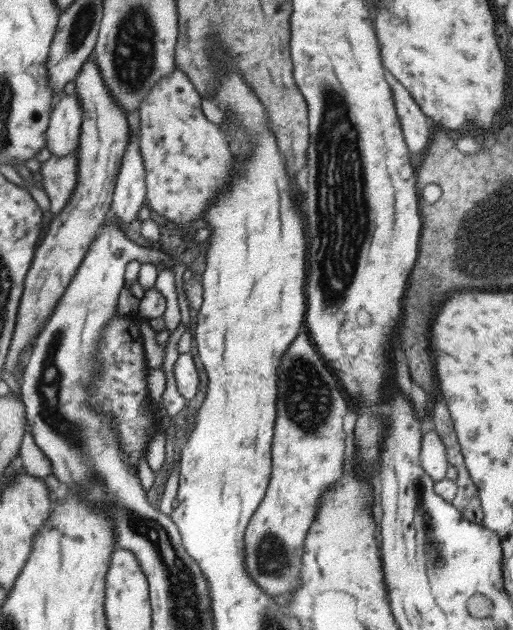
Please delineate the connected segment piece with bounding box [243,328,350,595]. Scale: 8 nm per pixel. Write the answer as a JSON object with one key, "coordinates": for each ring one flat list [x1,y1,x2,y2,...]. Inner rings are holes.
{"coordinates":[[304,328,291,340,291,344,281,357,277,368,277,400,275,400,275,424,271,440,271,475,265,497,247,526,245,526,244,550,245,571,259,585,261,591,268,595,285,594,299,586,299,556,303,554,303,546,307,530,318,514,319,498,329,491,343,475,343,460,345,460,345,432,343,431,343,416,350,406,345,402,337,379,328,364,318,354]]}

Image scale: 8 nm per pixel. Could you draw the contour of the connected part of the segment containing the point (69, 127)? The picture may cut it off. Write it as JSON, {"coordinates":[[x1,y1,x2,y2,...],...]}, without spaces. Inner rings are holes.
{"coordinates":[[75,91,63,94,53,104,49,114,48,126,44,133,45,147,51,156,61,157,76,151,81,122,81,103]]}

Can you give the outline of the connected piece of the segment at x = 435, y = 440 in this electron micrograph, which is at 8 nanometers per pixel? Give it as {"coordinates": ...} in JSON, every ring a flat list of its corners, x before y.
{"coordinates":[[427,430,422,434,419,458,423,472,431,478,431,481,439,481,445,478,445,470,449,464,446,458,446,450,435,431]]}

